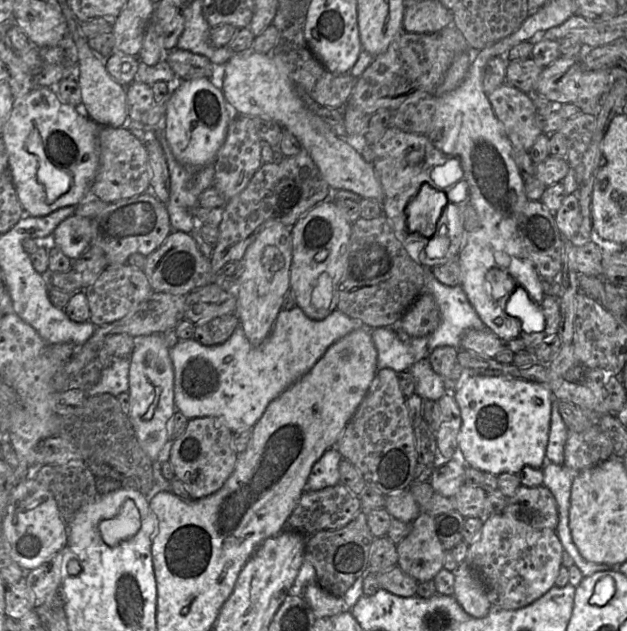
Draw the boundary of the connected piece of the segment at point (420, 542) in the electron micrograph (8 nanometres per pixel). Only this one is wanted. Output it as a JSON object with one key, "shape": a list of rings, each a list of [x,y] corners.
{"shape":[[[420,512],[409,534],[397,544],[397,566],[418,582],[434,580],[444,567],[446,550],[437,536],[434,518]]]}

